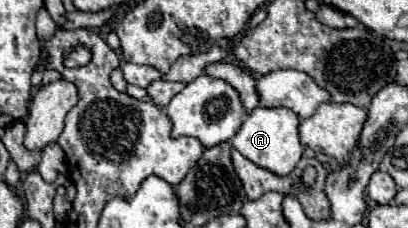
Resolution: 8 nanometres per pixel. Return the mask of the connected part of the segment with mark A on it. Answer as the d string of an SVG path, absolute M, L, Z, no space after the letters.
M255 107L241 129L231 137L231 145L249 161L273 171L275 175L289 175L303 155L299 141L299 117L287 107Z

